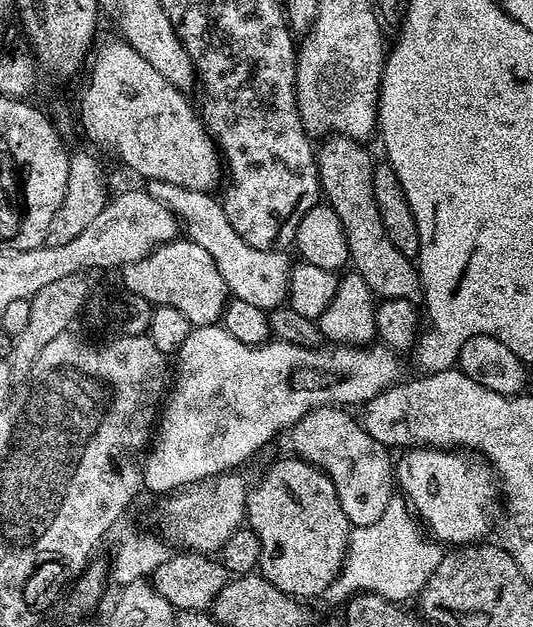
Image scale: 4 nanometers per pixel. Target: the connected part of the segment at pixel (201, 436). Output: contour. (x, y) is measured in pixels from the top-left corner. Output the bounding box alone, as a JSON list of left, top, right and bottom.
[143,324,400,494]

